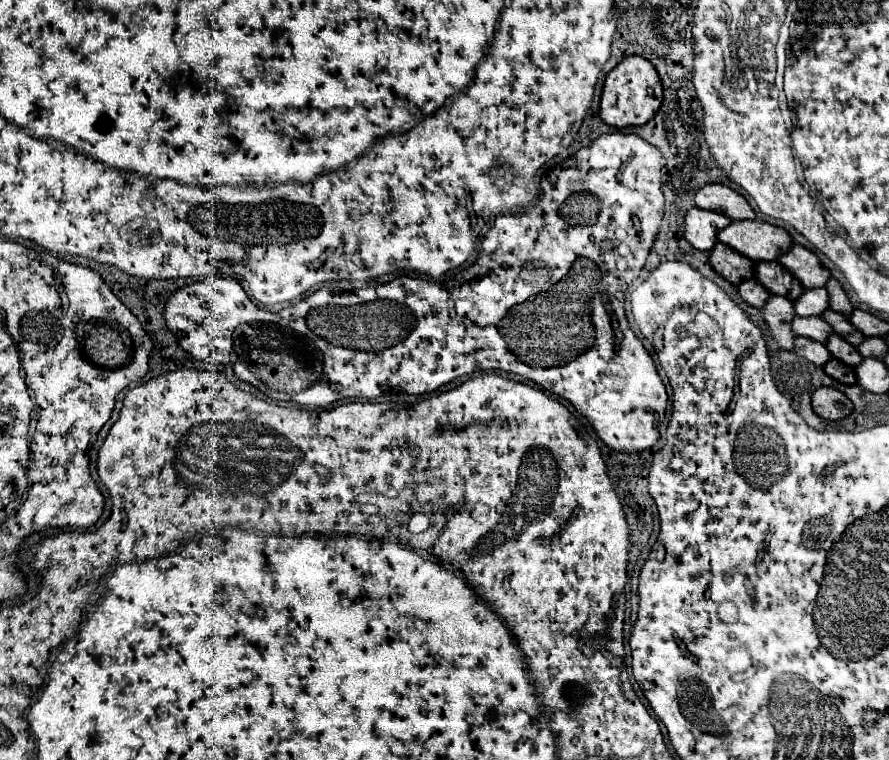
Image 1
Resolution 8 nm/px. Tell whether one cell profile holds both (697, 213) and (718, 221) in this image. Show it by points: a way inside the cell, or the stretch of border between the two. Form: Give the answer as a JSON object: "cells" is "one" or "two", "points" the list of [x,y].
{"cells":"one","points":[[708,216]]}

